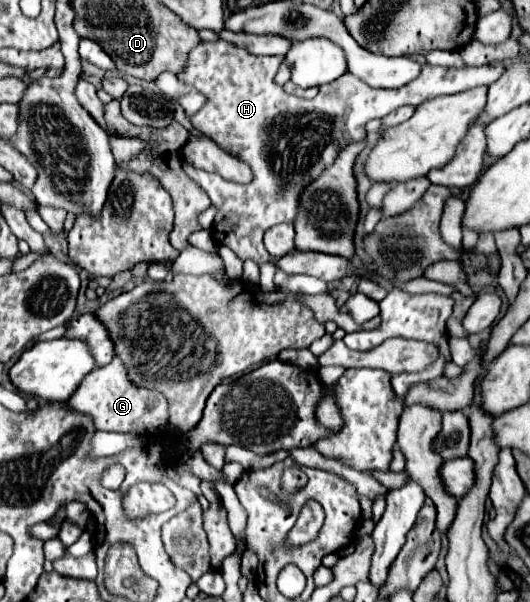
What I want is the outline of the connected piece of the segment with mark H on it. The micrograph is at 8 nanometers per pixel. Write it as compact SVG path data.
M222 39L218 41L208 41L200 43L188 53L186 67L178 73L178 79L184 83L190 83L194 89L198 89L202 95L206 95L206 105L190 117L192 127L196 131L202 131L206 137L234 155L236 159L244 161L250 165L254 179L250 183L234 183L228 179L222 179L216 173L198 171L186 161L182 161L184 172L196 185L200 185L206 195L210 197L212 205L218 209L212 225L212 235L216 243L226 245L232 249L242 261L252 259L256 265L262 263L274 263L276 267L276 257L272 257L264 247L262 247L262 235L268 227L278 225L278 223L292 223L298 213L300 205L300 195L302 191L318 179L318 175L330 167L342 147L354 141L362 141L366 137L366 123L372 119L382 119L388 113L396 111L402 105L422 105L428 99L434 99L438 95L450 95L458 91L466 91L478 85L490 85L494 83L502 73L504 65L494 63L494 65L484 65L484 67L466 67L466 69L444 69L444 67L432 67L424 65L420 75L410 81L404 87L398 89L372 89L360 79L354 79L354 75L344 73L336 81L322 85L318 95L314 99L302 99L296 95L288 95L282 87L274 83L274 75L282 63L282 57L260 57L260 55L250 55L246 49L234 47L232 43L226 43Z

